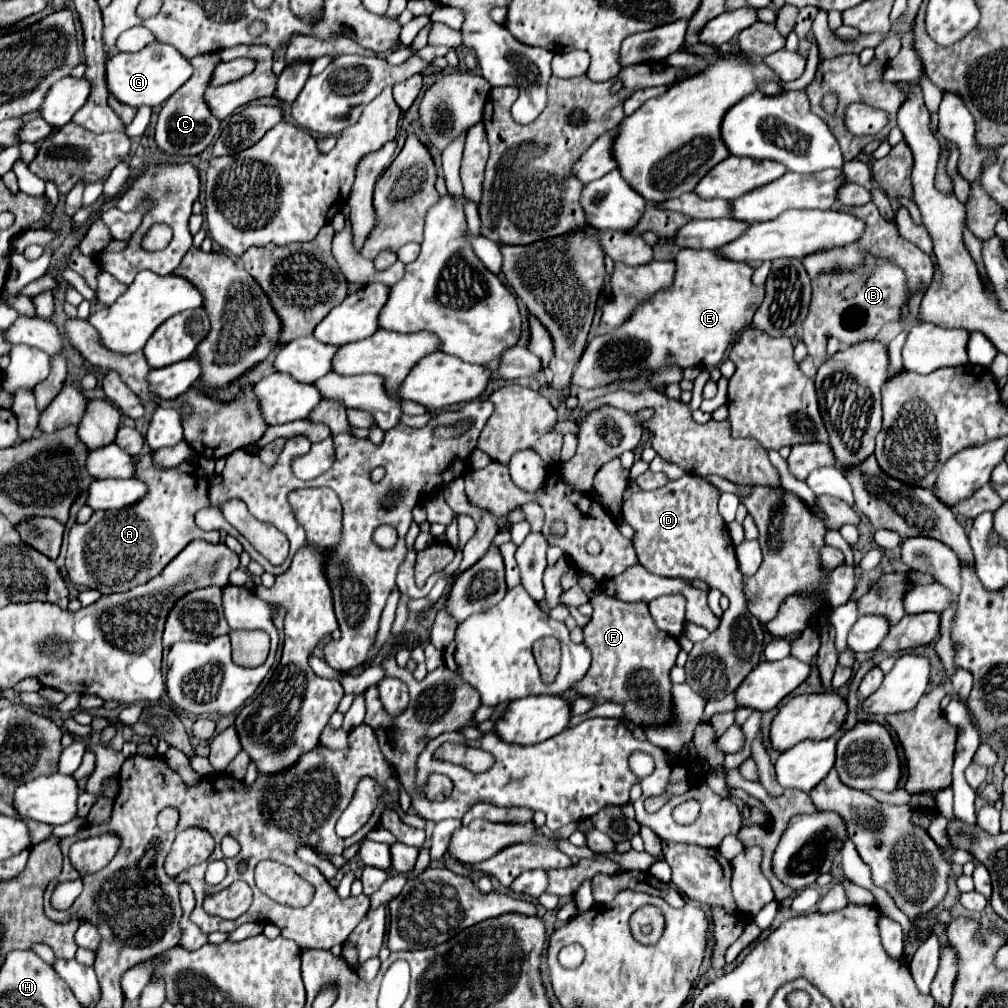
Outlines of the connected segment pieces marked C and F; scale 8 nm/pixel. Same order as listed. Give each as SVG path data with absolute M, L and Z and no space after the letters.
M214 53L214 55L192 57L188 61L192 61L192 67L194 67L194 73L192 73L190 81L184 87L180 87L180 91L176 91L166 101L166 105L162 107L162 111L158 115L158 123L156 123L156 135L154 135L156 147L162 153L170 155L170 157L194 157L194 155L200 155L212 143L212 139L214 139L214 135L216 135L216 131L220 127L220 121L210 113L208 105L202 99L204 91L208 89L212 71L220 63L220 57L218 57L218 53Z
M600 593L590 597L590 605L592 603L596 603L592 619L582 627L584 643L592 651L592 665L574 691L584 697L624 705L628 721L642 729L666 727L674 717L670 669L680 653L678 641L656 629L644 601L624 603L616 597Z

